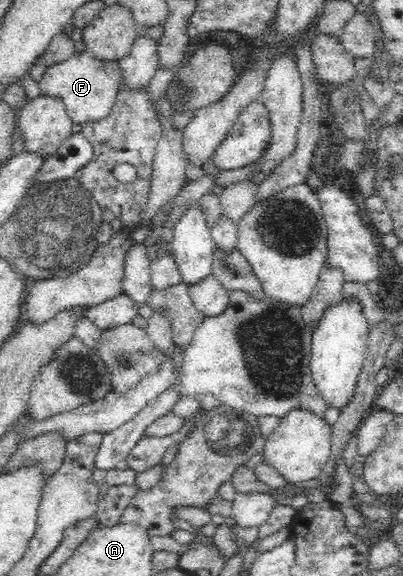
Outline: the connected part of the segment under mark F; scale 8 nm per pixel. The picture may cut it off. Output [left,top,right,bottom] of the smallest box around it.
[39,50,121,124]

